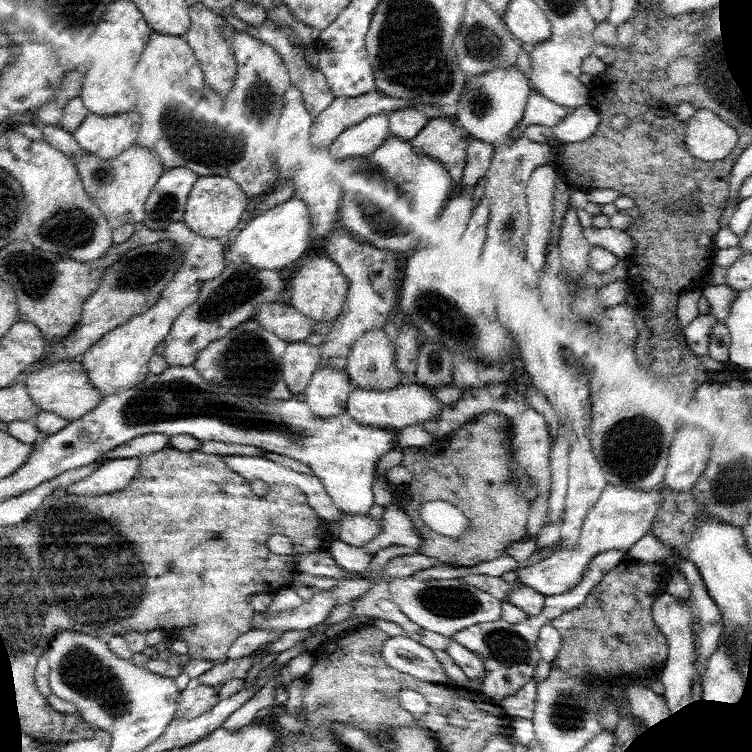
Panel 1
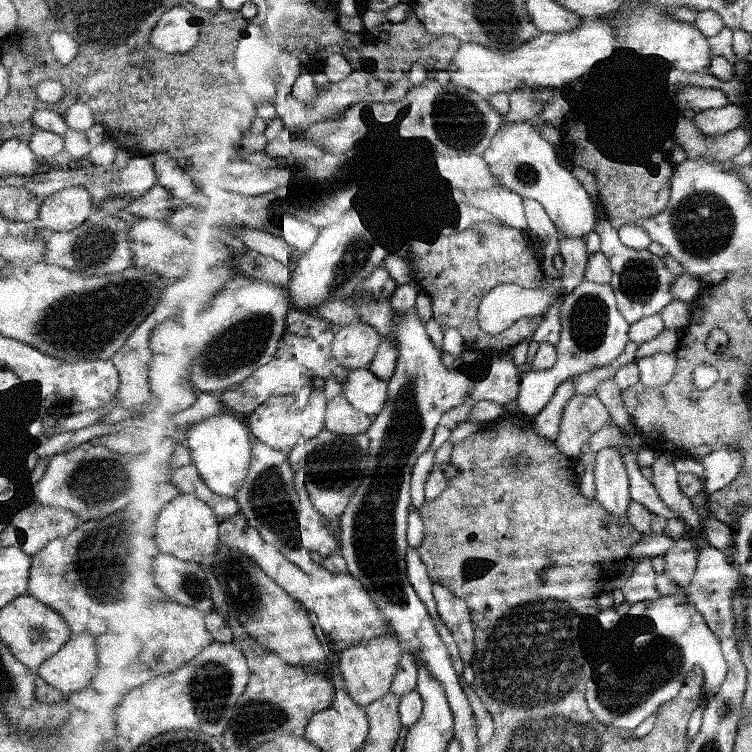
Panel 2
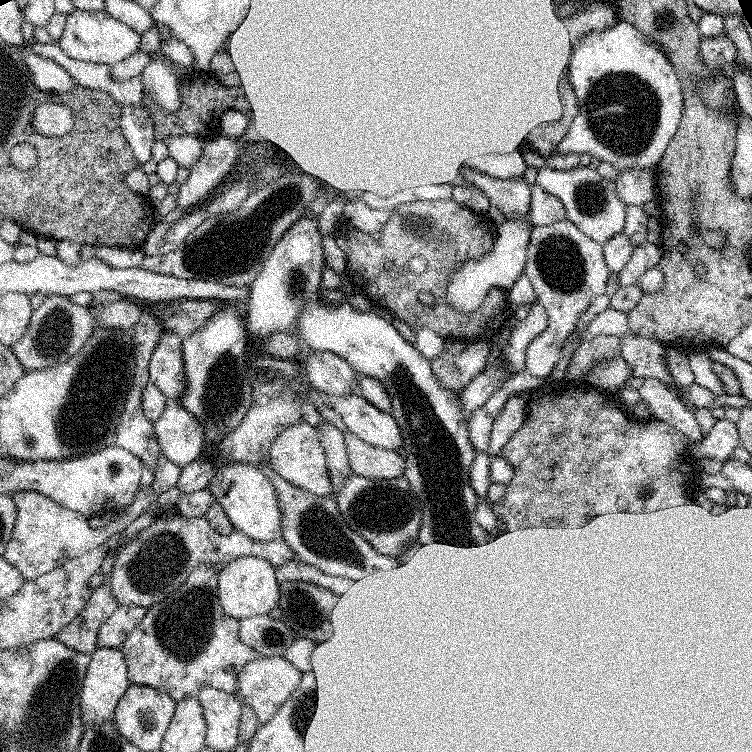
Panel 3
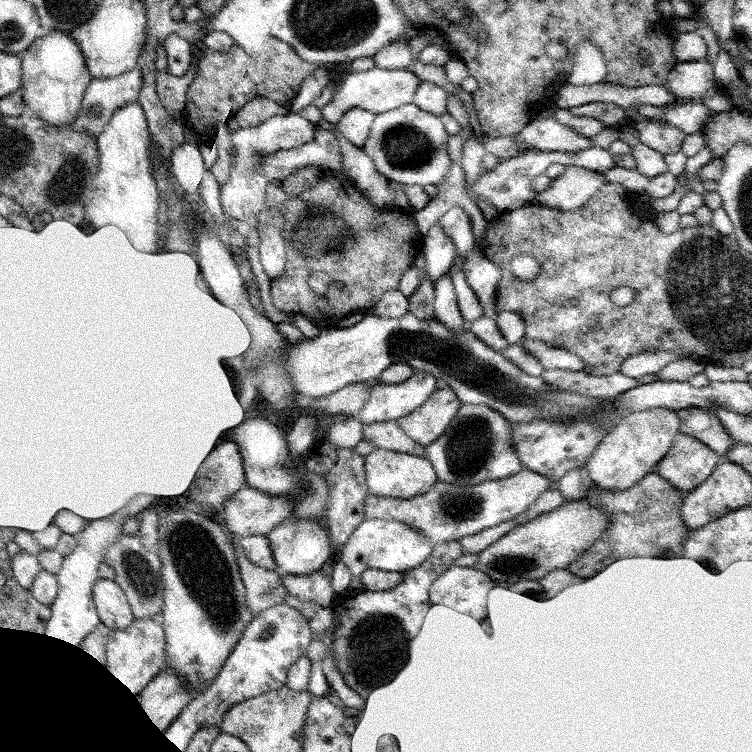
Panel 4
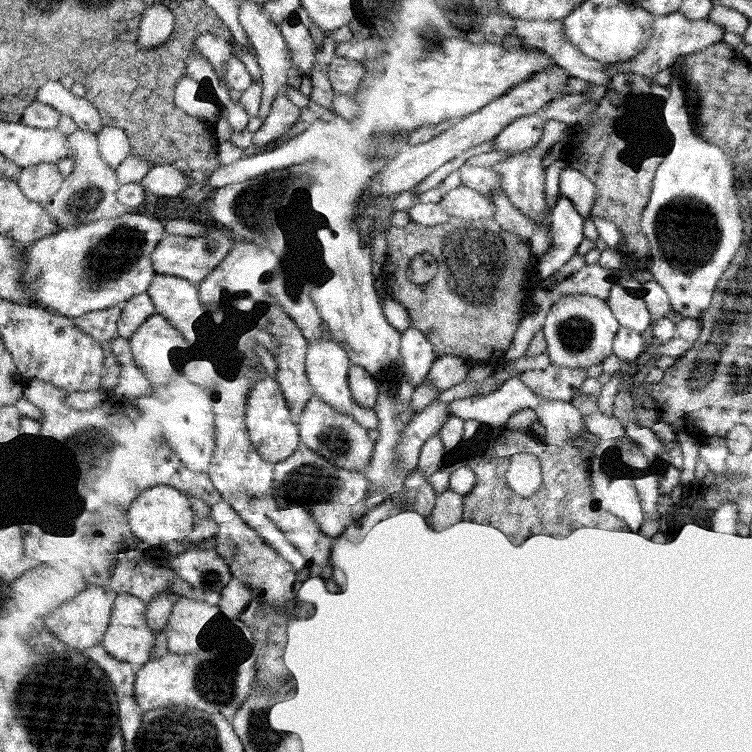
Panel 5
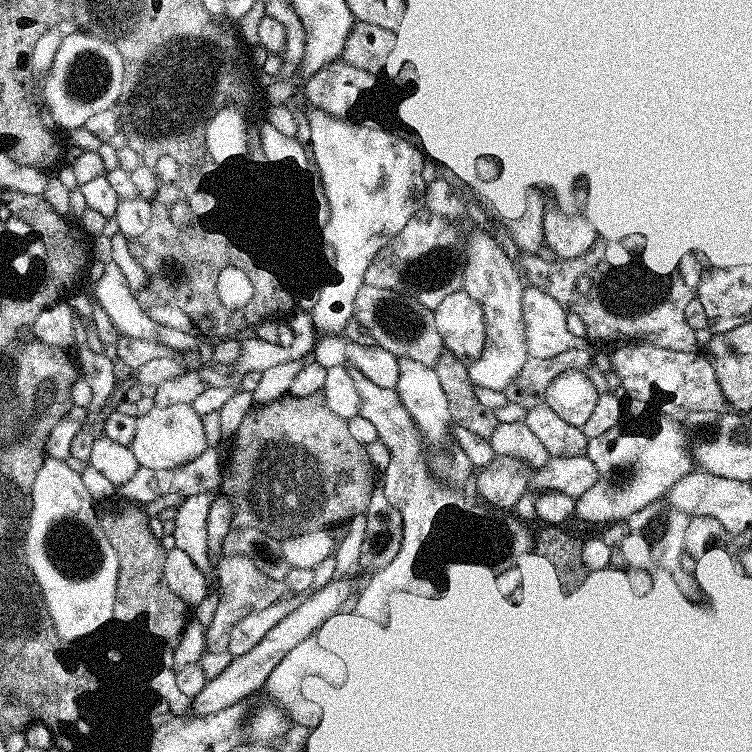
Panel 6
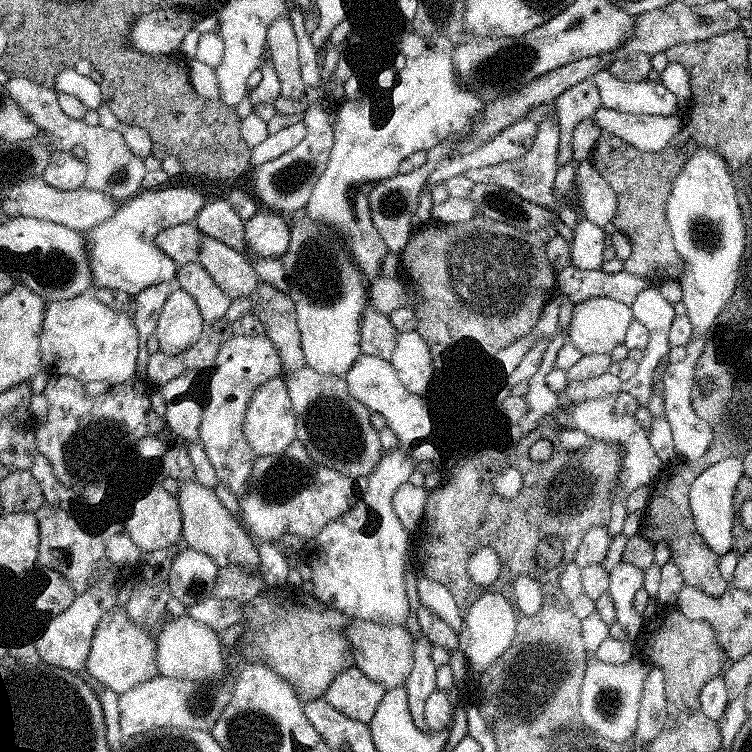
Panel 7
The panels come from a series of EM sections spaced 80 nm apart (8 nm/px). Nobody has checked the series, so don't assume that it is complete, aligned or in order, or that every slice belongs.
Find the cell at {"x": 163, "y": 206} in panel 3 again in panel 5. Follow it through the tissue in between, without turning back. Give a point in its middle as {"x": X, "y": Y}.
{"x": 283, "y": 114}

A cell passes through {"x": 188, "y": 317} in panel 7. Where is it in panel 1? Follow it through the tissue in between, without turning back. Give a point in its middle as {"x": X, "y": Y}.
{"x": 364, "y": 138}

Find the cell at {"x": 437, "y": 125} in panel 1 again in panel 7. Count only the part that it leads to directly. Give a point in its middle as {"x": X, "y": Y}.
{"x": 214, "y": 304}

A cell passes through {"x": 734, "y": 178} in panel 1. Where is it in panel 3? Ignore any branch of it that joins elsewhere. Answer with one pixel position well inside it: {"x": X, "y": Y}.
{"x": 48, "y": 75}

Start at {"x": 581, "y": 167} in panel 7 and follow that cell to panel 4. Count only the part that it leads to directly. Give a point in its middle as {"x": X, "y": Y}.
{"x": 260, "y": 110}

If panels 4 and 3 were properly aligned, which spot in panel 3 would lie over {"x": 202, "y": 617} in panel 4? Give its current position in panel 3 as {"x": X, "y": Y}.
{"x": 70, "y": 401}

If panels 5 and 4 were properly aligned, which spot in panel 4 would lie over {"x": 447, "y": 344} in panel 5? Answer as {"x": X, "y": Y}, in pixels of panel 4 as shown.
{"x": 389, "y": 279}

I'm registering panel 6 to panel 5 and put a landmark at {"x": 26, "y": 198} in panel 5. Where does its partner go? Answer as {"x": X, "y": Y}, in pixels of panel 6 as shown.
{"x": 718, "y": 516}

